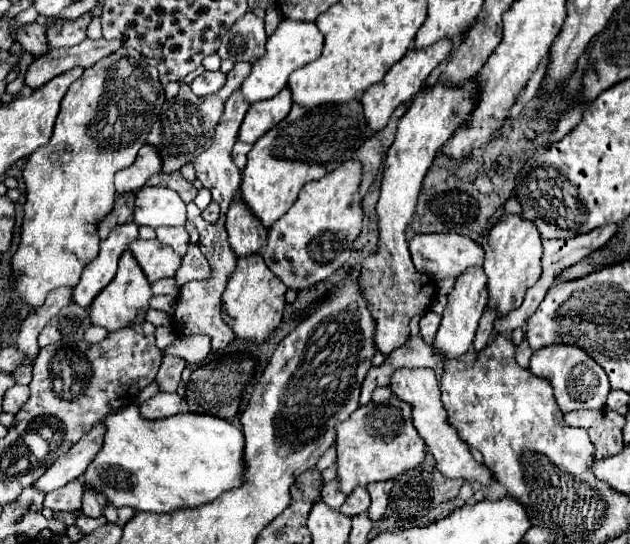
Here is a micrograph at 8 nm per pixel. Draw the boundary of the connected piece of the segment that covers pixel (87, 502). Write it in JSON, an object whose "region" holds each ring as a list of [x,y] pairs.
{"region":[[[84,486],[84,496],[82,496],[82,512],[86,516],[98,518],[102,516],[102,506],[106,506],[106,496],[102,492],[96,492],[88,486]]]}

